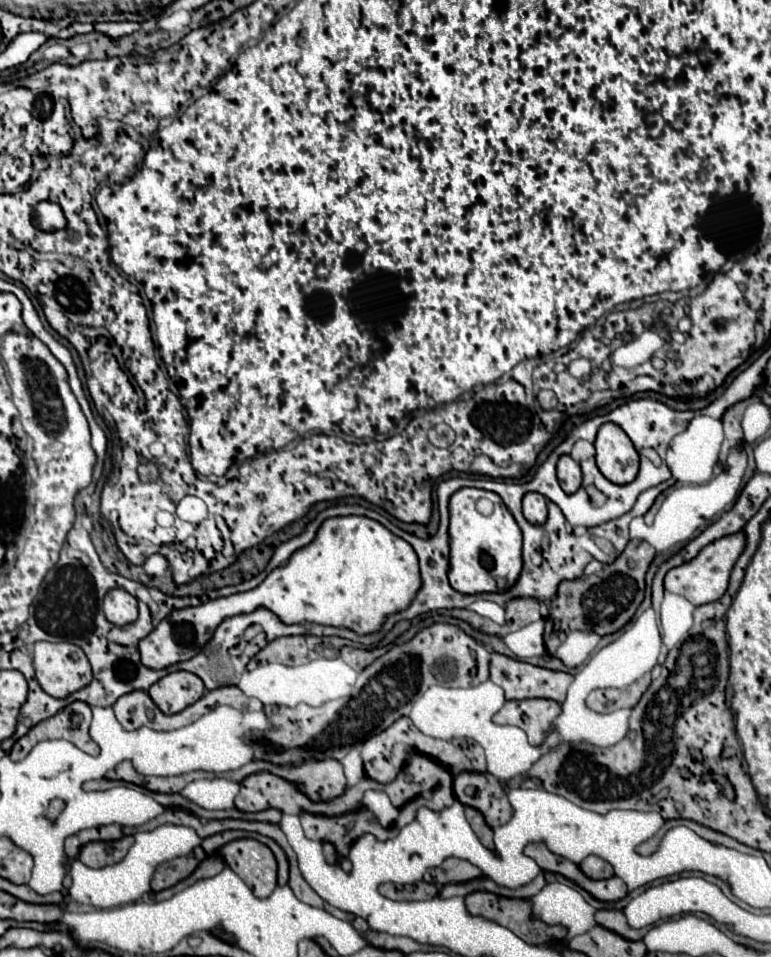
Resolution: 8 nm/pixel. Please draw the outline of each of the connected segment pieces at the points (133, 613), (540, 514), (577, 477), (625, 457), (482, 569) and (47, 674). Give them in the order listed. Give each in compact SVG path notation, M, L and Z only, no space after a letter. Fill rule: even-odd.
M111 590L105 596L105 618L115 626L127 626L137 620L137 598L125 590Z
M529 492L523 498L523 516L531 522L531 524L545 524L547 522L547 500L537 494L537 492Z
M563 456L557 462L557 478L565 494L575 494L581 488L581 468L571 456Z
M603 424L595 438L595 462L613 484L629 484L639 474L639 454L629 436L617 424Z
M461 488L449 500L451 524L451 568L449 582L461 594L505 592L517 582L521 560L521 530L503 504L503 500L487 490Z
M37 642L33 666L41 688L53 698L67 698L93 680L85 654L69 642Z

